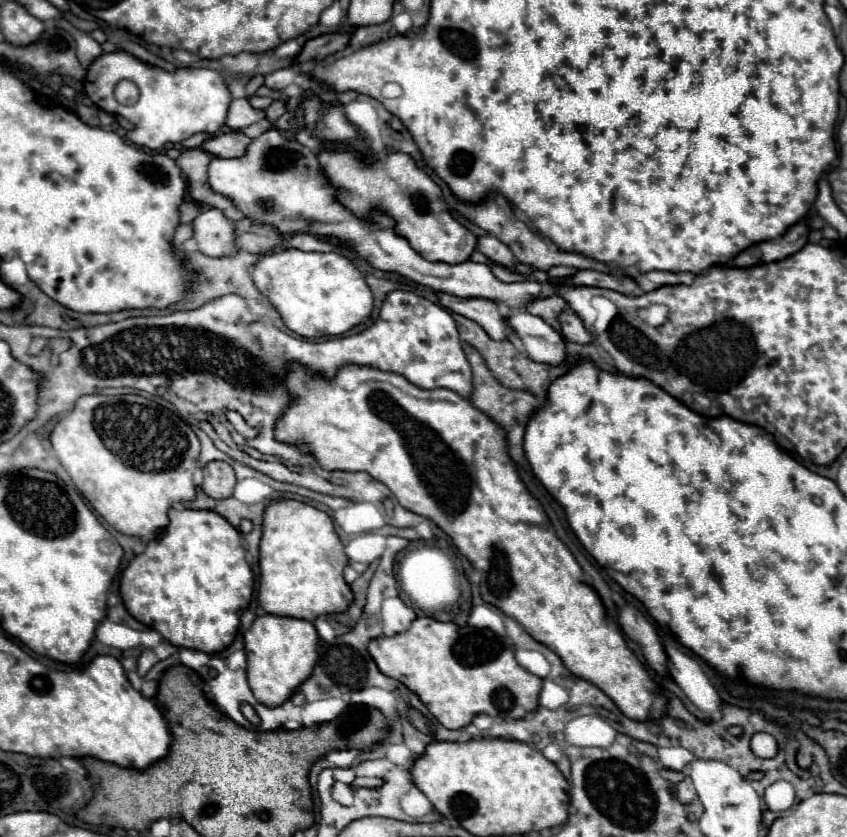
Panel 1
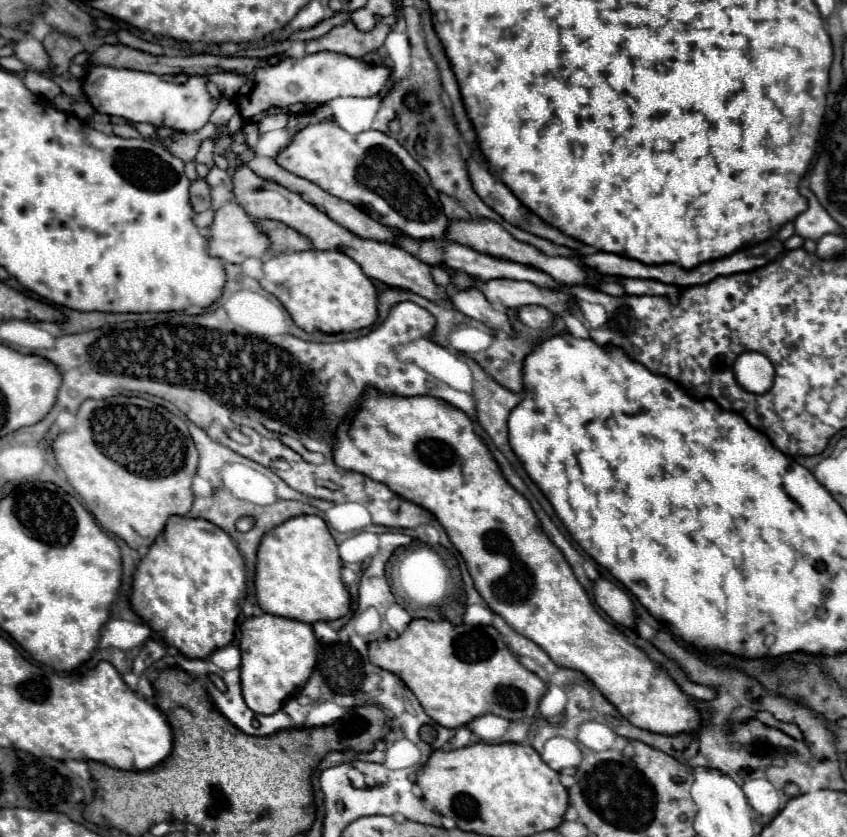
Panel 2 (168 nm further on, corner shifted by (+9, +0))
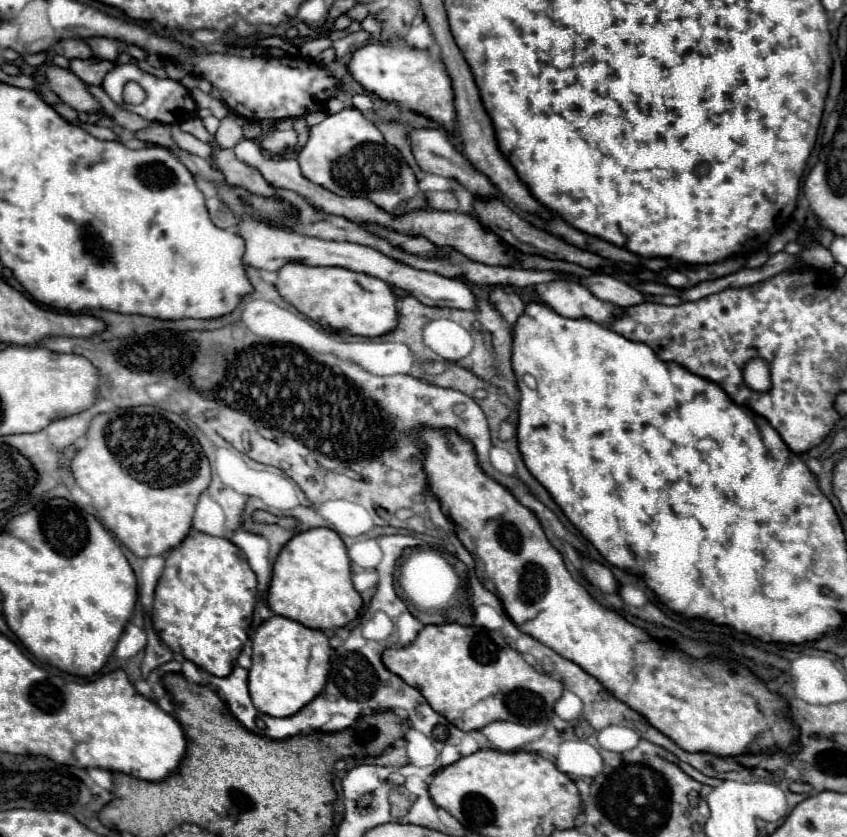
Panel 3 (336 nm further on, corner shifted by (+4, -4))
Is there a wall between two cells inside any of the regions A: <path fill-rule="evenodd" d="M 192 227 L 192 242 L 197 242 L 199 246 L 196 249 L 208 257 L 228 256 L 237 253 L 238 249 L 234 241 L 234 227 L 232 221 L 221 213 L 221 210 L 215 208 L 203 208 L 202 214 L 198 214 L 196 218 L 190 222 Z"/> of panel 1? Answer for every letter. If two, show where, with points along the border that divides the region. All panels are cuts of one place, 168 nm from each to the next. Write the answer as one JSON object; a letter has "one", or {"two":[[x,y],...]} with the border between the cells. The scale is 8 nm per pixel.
{"A":"one"}

